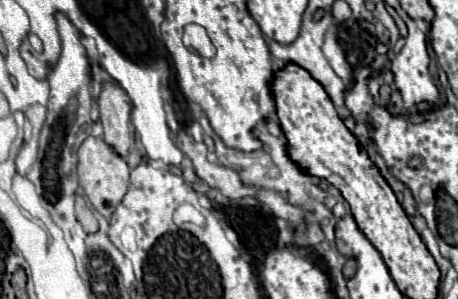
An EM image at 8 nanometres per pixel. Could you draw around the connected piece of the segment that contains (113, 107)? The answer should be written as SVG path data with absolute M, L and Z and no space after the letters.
M104 82L98 96L100 120L104 124L104 140L122 156L128 154L132 142L130 130L130 98L116 82Z

